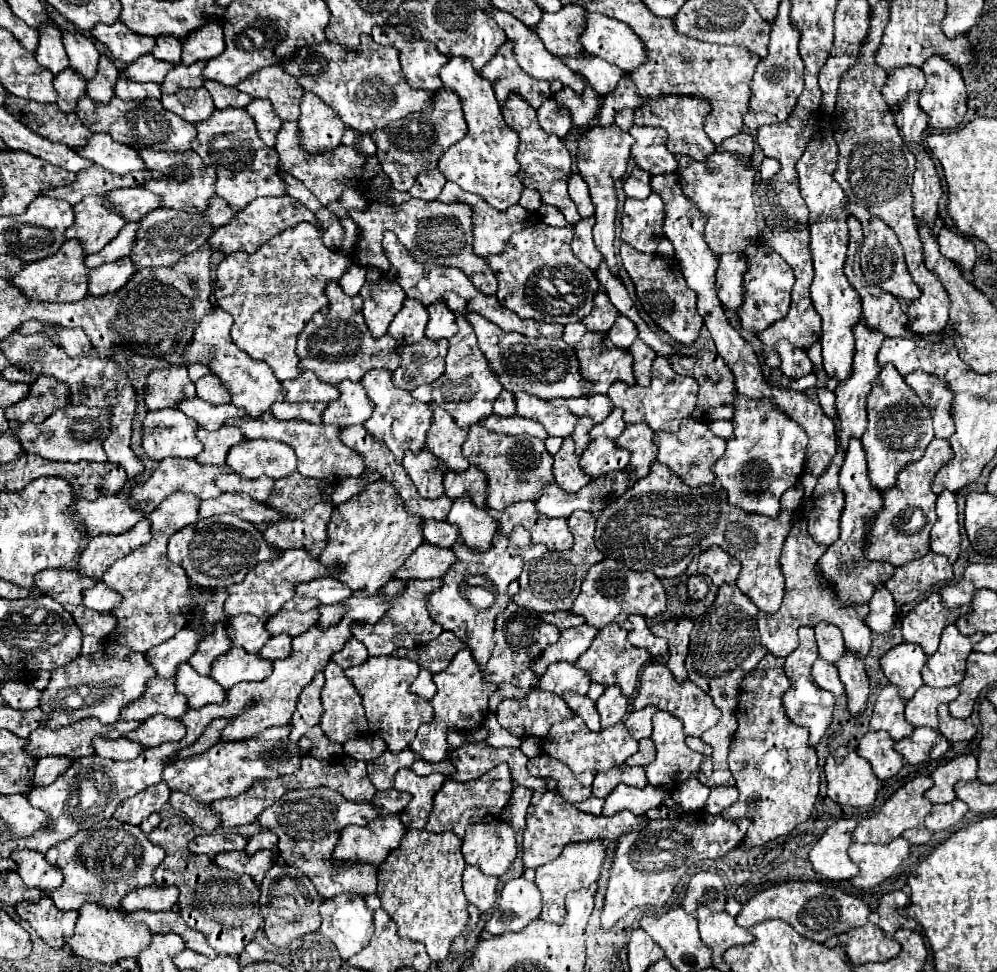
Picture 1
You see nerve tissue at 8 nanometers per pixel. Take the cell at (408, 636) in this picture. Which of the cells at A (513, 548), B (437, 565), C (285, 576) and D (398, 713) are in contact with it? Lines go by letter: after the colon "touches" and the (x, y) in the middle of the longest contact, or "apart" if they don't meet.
A: touches (427, 607)
B: touches (424, 579)
C: apart
D: touches (380, 655)

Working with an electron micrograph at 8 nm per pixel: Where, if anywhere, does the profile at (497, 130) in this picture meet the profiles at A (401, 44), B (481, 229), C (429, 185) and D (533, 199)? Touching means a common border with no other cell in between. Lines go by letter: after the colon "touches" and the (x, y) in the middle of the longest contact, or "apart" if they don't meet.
A: touches (440, 71)
B: touches (480, 196)
C: touches (442, 174)
D: touches (520, 195)

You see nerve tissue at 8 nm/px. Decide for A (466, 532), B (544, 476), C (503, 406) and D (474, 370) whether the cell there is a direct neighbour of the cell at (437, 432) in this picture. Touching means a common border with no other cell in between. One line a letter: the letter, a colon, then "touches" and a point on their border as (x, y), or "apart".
A: apart
B: touches (462, 447)
C: apart
D: touches (449, 413)

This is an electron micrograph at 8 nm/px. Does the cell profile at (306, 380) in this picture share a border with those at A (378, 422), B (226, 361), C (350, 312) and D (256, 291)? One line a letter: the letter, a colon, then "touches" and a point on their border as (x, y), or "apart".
A: apart
B: touches (286, 391)
C: touches (319, 378)
D: touches (293, 379)

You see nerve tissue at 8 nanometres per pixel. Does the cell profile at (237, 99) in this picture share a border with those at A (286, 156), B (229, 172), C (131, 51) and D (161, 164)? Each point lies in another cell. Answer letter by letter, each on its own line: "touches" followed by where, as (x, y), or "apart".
A: apart
B: touches (229, 108)
C: apart
D: apart

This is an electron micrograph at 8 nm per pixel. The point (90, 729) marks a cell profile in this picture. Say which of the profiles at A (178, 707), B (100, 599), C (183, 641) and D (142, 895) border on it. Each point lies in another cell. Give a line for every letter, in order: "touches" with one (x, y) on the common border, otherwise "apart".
A: touches (130, 720)
B: apart
C: apart
D: apart

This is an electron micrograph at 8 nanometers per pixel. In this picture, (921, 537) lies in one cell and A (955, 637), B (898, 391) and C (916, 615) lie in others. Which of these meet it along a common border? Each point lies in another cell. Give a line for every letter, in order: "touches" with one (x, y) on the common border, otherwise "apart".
A: apart
B: touches (907, 464)
C: apart

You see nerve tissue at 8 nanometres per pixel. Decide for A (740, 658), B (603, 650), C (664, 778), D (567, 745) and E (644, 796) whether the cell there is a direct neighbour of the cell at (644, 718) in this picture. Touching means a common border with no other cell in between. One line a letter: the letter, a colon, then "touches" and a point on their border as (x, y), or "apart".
A: apart
B: apart
C: touches (652, 723)
D: touches (629, 732)
E: apart

